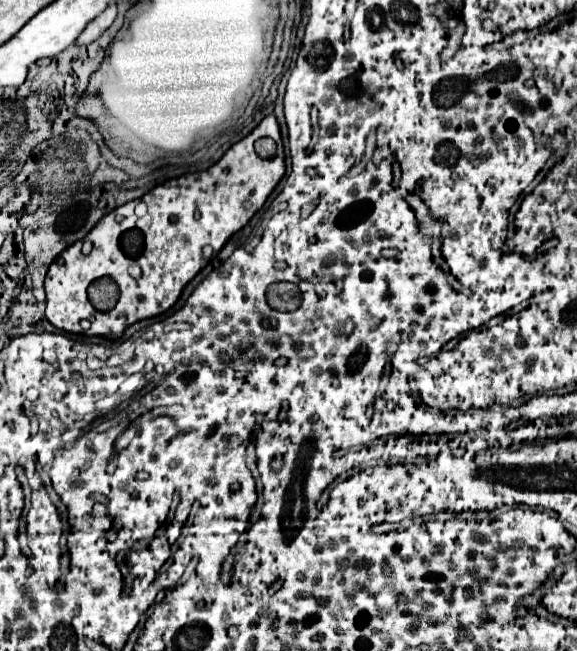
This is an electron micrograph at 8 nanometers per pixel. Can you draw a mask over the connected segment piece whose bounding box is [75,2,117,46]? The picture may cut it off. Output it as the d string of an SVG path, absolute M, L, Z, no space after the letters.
M111 2L111 4L105 8L103 14L99 14L93 22L87 24L87 28L81 32L81 36L77 38L75 44L79 44L79 46L87 46L87 44L91 44L93 40L97 40L97 38L99 38L99 36L113 24L115 16L117 16L117 2Z

